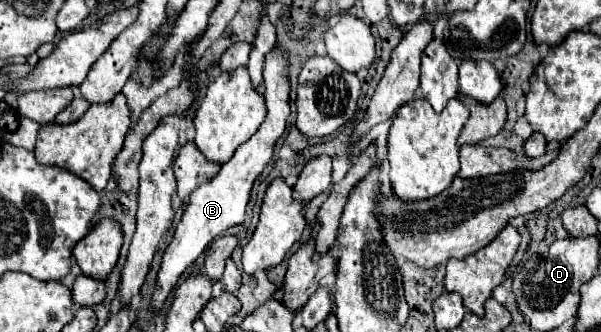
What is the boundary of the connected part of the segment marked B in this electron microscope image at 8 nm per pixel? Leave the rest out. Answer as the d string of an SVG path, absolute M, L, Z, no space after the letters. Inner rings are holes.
M262 16L256 40L252 44L248 72L250 72L252 84L258 88L262 84L262 70L264 70L266 120L260 124L258 132L246 144L242 144L226 164L222 164L222 168L220 168L216 178L212 178L210 182L204 182L196 192L192 192L192 196L188 200L188 206L186 206L186 212L182 214L182 218L180 218L180 222L176 226L174 238L168 244L168 248L164 252L164 258L162 258L162 266L158 270L156 290L154 290L154 296L152 296L152 308L154 310L162 310L164 308L164 302L170 296L172 288L176 286L178 278L194 264L194 260L206 250L206 246L214 238L226 234L232 226L238 226L238 224L244 222L244 212L246 212L246 204L248 204L248 198L250 198L252 184L258 178L258 174L264 170L264 166L272 160L274 144L284 134L286 118L290 114L290 106L288 106L290 88L288 88L288 78L286 78L288 56L282 54L280 48L274 48L274 44L276 44L276 28L270 24L270 20L266 16Z

